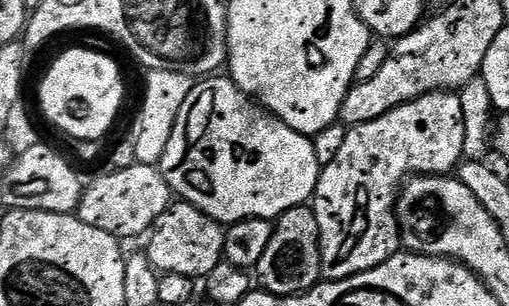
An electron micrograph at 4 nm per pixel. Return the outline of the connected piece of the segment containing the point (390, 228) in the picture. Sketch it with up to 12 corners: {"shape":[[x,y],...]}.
{"shape":[[460,96],[354,125],[311,208],[321,275],[402,248],[397,194],[465,157]]}

